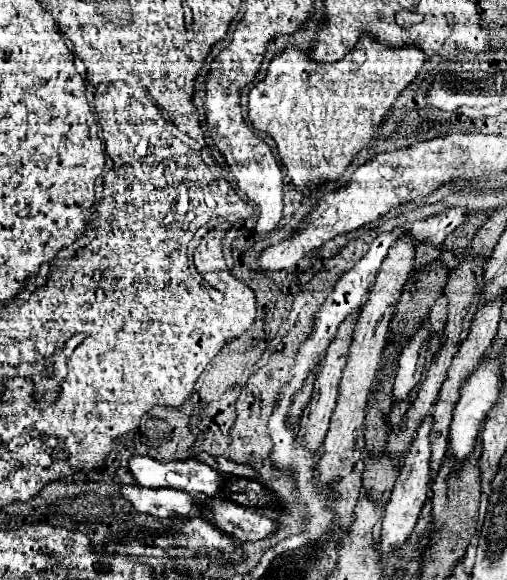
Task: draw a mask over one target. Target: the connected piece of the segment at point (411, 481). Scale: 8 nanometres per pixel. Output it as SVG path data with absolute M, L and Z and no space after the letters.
M428 413L428 417L424 417L418 425L418 431L410 443L410 451L406 453L406 459L402 463L402 471L394 483L392 489L392 497L386 505L386 513L382 519L382 541L380 541L380 551L382 555L392 553L394 547L402 545L402 539L406 539L406 535L412 531L412 527L416 525L416 519L420 515L420 509L428 497L428 459L432 455L432 445L428 439L428 431L432 429L432 413Z

